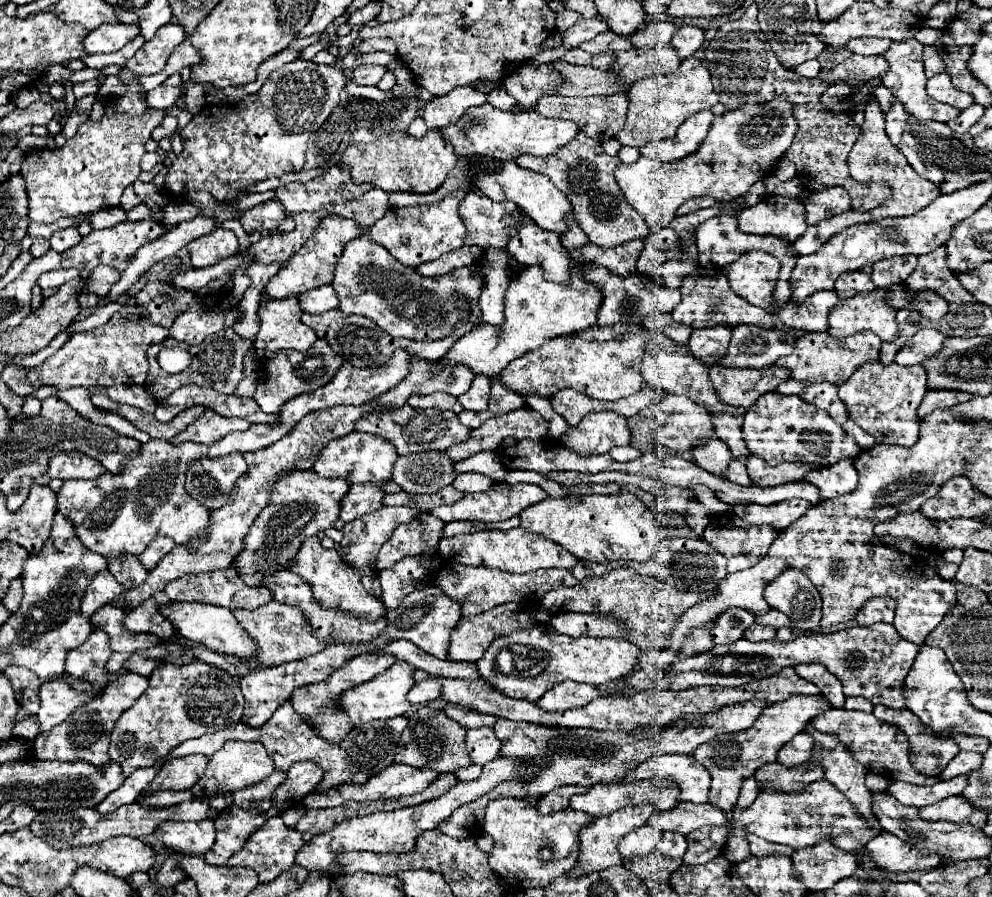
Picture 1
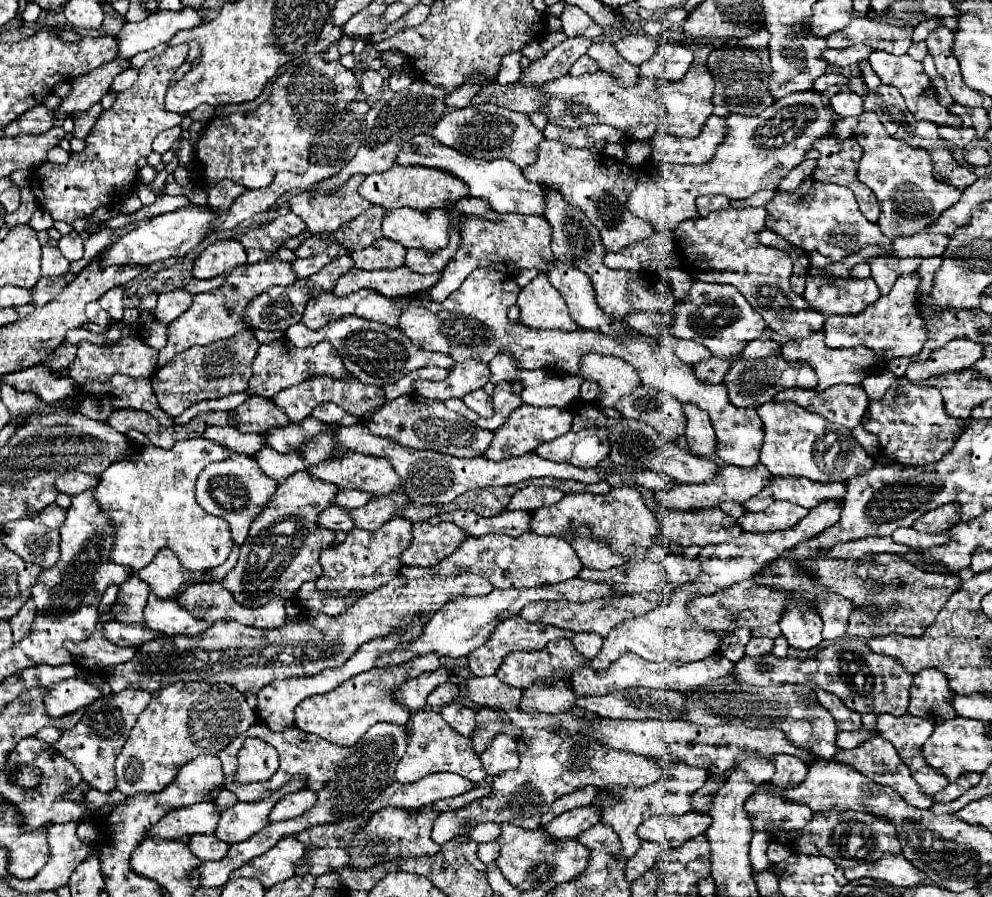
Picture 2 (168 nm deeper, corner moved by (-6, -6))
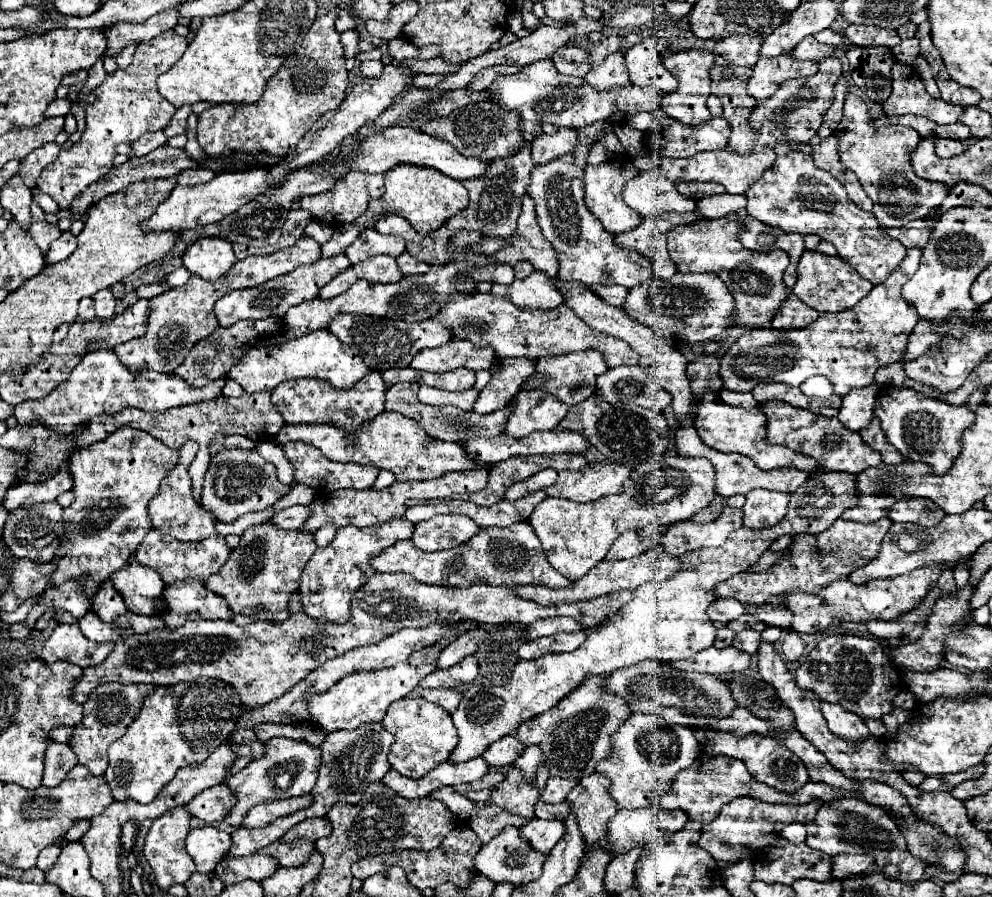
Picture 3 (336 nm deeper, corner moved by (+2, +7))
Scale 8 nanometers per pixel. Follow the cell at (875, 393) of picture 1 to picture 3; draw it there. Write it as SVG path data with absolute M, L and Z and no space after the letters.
M887 388L883 398L877 400L875 416L879 416L881 428L885 430L889 442L907 460L929 464L937 476L947 474L947 470L953 466L961 452L963 432L975 422L975 412L971 412L965 404L951 406L941 400L929 400L923 394L907 388Z

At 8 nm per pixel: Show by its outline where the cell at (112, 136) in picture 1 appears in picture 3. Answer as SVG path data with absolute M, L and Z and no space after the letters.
M173 30L159 34L149 42L141 42L135 50L133 62L125 70L115 70L113 74L109 74L105 82L87 96L87 130L83 132L81 142L73 144L69 150L61 150L59 158L47 168L43 168L37 178L37 188L49 194L59 204L59 208L67 210L71 200L79 192L83 192L83 188L87 188L89 184L99 180L99 176L105 176L107 170L113 168L117 144L131 144L139 136L163 130L169 124L177 108L157 92L155 80L159 74L173 68L173 64L183 56L187 44L189 40L185 36L175 34Z

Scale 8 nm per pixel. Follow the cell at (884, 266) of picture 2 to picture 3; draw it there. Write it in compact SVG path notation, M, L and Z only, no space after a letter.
M779 142L775 146L775 154L777 158L773 166L767 168L745 192L747 214L769 226L781 228L783 232L817 234L823 240L833 242L839 256L845 256L845 260L871 284L887 280L905 256L901 242L891 240L891 236L879 228L871 212L855 208L855 204L847 200L847 192L843 192L839 180L817 168L811 154L795 152L787 142Z

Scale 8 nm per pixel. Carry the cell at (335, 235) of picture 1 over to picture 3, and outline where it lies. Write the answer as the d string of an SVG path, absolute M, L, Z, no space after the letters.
M337 254L331 258L321 258L313 264L303 264L297 266L293 272L283 274L275 280L269 280L267 284L263 284L263 288L249 288L243 292L231 292L227 296L223 296L217 304L215 304L215 316L219 320L219 326L229 328L239 320L261 320L261 318L269 318L269 316L285 316L287 310L291 306L297 306L305 300L313 300L319 296L319 290L331 282L339 272L347 270L351 266L351 262L347 260L345 254Z

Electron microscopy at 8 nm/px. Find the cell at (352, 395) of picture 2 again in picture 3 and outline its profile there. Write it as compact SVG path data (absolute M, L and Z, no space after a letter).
M371 372L371 376L365 376L359 384L355 384L355 388L347 392L331 388L331 384L325 380L287 380L271 392L271 402L283 416L285 424L331 424L341 428L345 436L353 440L353 434L359 426L371 422L385 410L385 390L387 386L383 384L379 372Z

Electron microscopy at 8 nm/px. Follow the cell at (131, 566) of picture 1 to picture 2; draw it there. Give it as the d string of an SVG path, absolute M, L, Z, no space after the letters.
M131 575L121 585L119 599L113 605L113 611L119 613L117 619L127 623L143 623L143 609L145 609L145 601L149 593L151 593L149 585L141 577Z

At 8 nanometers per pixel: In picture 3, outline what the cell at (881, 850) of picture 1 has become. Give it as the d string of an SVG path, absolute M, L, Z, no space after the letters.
M837 854L837 856L833 856L831 864L833 864L833 868L831 868L833 878L843 880L843 878L865 872L873 864L873 856L867 856L867 854Z

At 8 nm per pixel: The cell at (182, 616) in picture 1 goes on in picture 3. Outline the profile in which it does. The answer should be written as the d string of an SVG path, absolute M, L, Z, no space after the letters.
M135 556L127 560L123 570L111 576L111 582L131 612L145 616L155 614L155 608L159 606L159 592L163 592L165 584L151 568L143 568Z

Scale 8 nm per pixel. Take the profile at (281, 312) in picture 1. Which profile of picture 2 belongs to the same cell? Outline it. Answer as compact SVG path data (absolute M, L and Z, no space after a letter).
M281 337L281 339L275 339L275 341L259 347L259 353L253 361L251 385L247 387L247 391L251 391L253 395L261 395L261 397L271 399L279 389L285 389L285 387L291 387L299 381L305 381L311 375L349 377L347 369L343 367L343 361L339 359L335 349L327 341L321 341L321 343L309 345L309 347L295 347L287 337Z

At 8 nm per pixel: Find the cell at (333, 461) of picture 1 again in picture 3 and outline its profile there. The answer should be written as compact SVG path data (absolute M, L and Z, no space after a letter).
M287 442L287 444L279 444L285 452L285 458L293 464L295 468L295 482L297 484L305 484L309 488L319 488L325 492L333 492L333 490L341 490L341 488L355 488L355 490L367 490L373 486L379 468L367 468L355 462L331 462L325 456L321 456L321 452L305 442Z

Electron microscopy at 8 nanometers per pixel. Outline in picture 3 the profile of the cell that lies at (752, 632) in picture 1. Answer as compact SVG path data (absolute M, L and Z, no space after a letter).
M747 628L747 630L741 630L733 636L733 646L747 652L747 654L755 654L759 648L759 640L761 640L761 634Z

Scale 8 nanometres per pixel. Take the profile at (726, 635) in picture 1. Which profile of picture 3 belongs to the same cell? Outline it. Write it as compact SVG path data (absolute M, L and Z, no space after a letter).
M723 628L723 630L717 630L717 636L715 636L715 642L713 646L715 648L723 648L723 646L729 646L731 640L733 640L733 630L731 628Z

